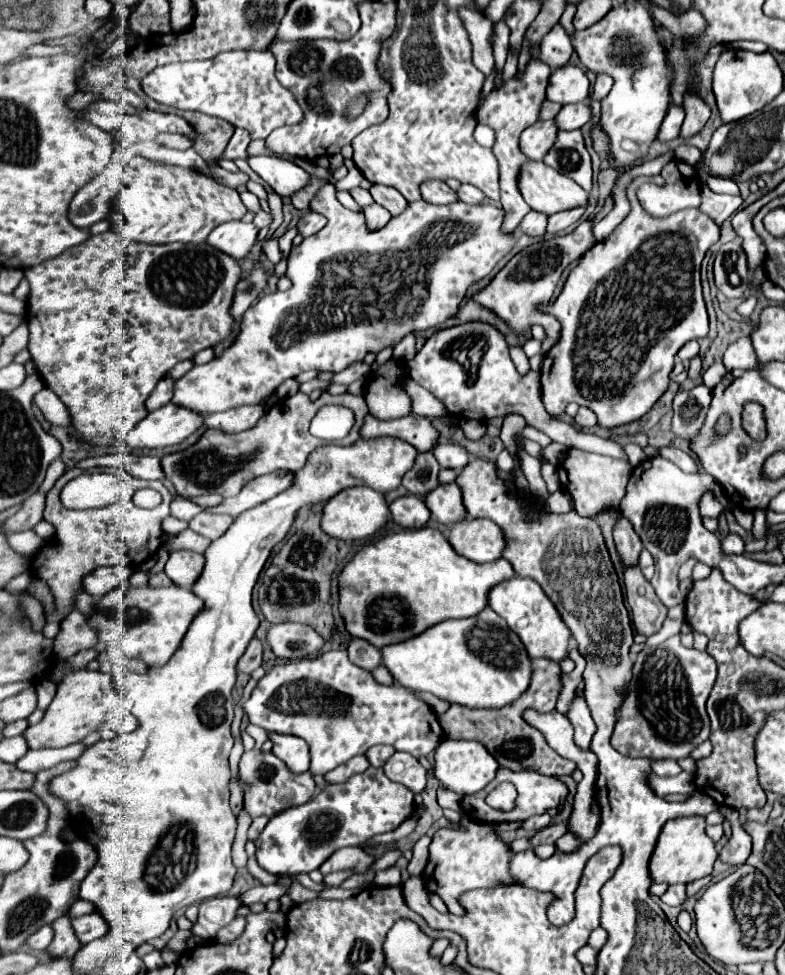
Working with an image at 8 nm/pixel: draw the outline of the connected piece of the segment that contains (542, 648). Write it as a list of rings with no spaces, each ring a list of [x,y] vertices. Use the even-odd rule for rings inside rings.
[[[522,576],[504,580],[488,592],[488,606],[506,620],[512,632],[520,636],[530,658],[548,658],[554,662],[560,662],[562,658],[566,658],[570,632],[566,624],[560,620],[560,614],[556,612],[556,608],[550,604],[544,590],[538,586],[538,582]]]

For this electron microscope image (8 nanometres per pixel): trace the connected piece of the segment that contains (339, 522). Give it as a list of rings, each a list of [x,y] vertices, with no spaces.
[[[354,486],[332,496],[322,508],[320,528],[338,540],[366,540],[376,534],[388,520],[388,504],[382,492],[368,486]]]

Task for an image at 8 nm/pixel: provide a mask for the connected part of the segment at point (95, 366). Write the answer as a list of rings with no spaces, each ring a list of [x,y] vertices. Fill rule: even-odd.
[[[108,230],[104,234],[90,236],[80,246],[72,246],[72,248],[64,250],[56,258],[50,258],[50,260],[44,260],[38,266],[26,268],[24,276],[30,282],[28,312],[26,312],[26,322],[28,322],[28,328],[30,328],[28,350],[32,354],[32,360],[36,362],[38,374],[42,376],[44,384],[50,390],[54,390],[60,396],[60,400],[66,404],[66,408],[70,410],[72,426],[82,434],[82,438],[86,442],[92,442],[92,444],[108,444],[112,438],[124,438],[134,428],[136,420],[142,420],[148,414],[146,408],[144,408],[144,400],[150,396],[150,392],[154,390],[158,380],[164,378],[166,372],[176,362],[192,358],[196,352],[200,352],[204,348],[214,348],[214,346],[222,344],[232,334],[234,320],[230,316],[230,306],[232,306],[232,300],[234,300],[236,284],[242,278],[242,268],[240,268],[238,260],[234,260],[232,256],[212,248],[206,242],[200,242],[200,244],[172,242],[172,244],[154,246],[154,244],[142,244],[142,242],[124,240],[116,232]]]

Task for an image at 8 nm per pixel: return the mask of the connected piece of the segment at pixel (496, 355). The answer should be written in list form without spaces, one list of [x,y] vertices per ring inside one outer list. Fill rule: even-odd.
[[[464,322],[446,330],[436,330],[416,354],[414,360],[406,364],[408,376],[418,382],[422,388],[432,392],[454,416],[490,420],[506,414],[520,414],[530,426],[550,436],[554,442],[560,442],[568,448],[580,448],[596,454],[606,454],[612,458],[626,458],[620,444],[602,440],[592,434],[584,434],[572,428],[566,422],[552,418],[541,400],[540,373],[529,371],[520,374],[508,354],[508,344],[504,334],[488,322]]]

